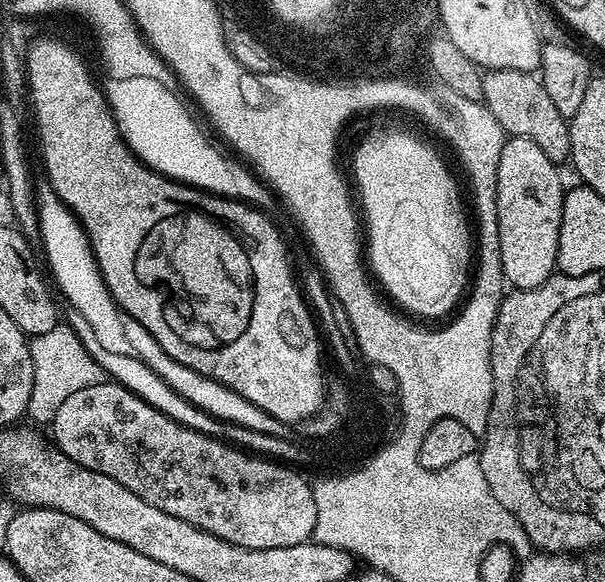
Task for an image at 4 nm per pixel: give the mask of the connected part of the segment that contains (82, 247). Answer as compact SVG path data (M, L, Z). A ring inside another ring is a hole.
M43 185L36 191L36 206L38 209L38 228L42 230L41 246L46 246L46 259L50 262L50 271L62 290L62 299L76 305L80 314L88 321L88 326L96 332L100 346L108 349L108 353L124 353L133 355L132 344L124 333L123 312L110 296L110 290L94 259L94 251L90 247L90 238L82 224L74 218L74 212L58 198L54 188Z

